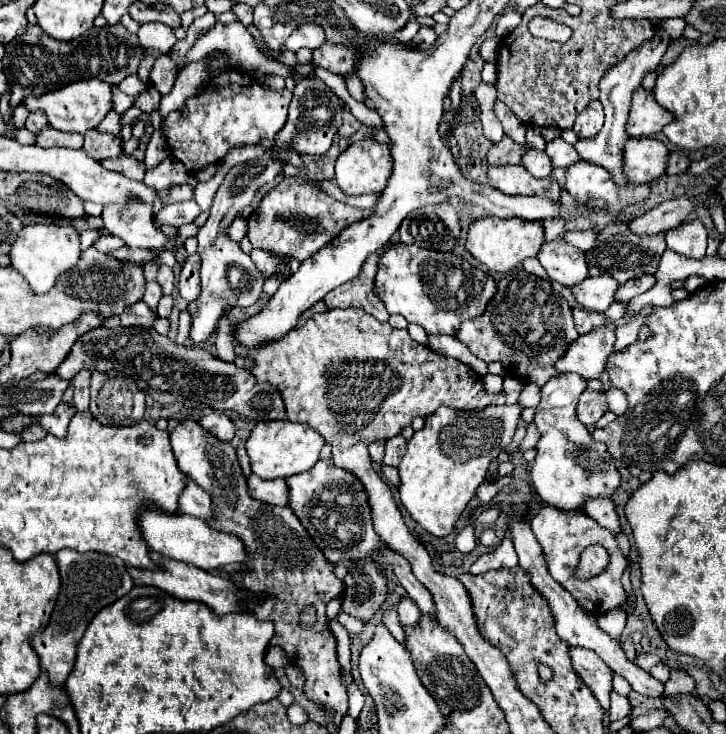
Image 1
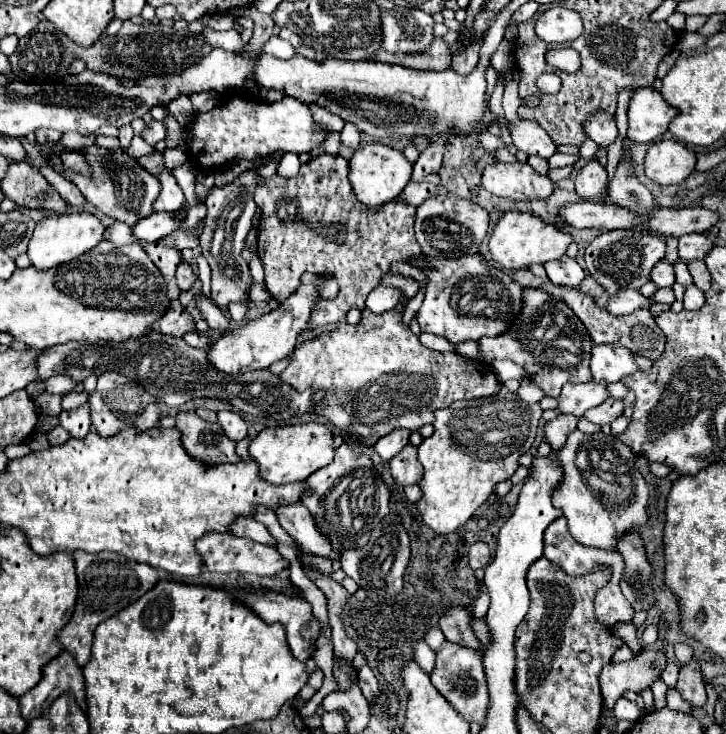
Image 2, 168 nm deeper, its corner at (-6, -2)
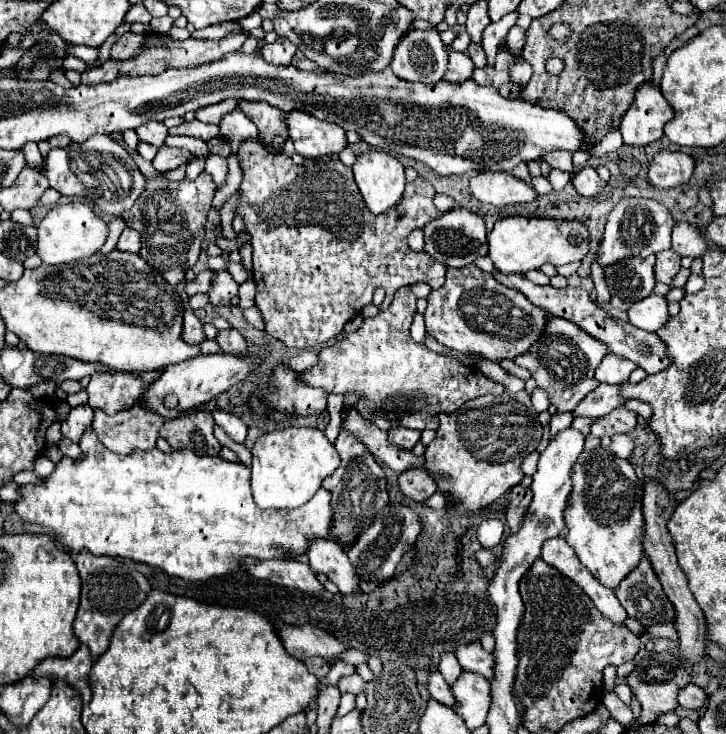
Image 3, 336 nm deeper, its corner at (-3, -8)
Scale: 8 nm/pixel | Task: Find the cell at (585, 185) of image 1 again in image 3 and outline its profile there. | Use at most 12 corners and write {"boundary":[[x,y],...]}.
{"boundary":[[593,167],[575,175],[573,187],[583,197],[595,197],[605,187]]}

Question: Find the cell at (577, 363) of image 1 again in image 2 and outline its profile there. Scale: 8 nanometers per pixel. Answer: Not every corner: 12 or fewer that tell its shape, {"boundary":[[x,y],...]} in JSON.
{"boundary":[[594,345],[594,381],[616,383],[636,373],[626,347]]}

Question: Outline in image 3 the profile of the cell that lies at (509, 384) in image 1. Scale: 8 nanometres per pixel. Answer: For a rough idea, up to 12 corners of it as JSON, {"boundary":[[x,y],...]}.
{"boundary":[[535,389],[531,395],[533,407],[541,413],[549,407],[547,393]]}

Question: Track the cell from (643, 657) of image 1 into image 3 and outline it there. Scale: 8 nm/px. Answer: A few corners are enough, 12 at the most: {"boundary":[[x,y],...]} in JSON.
{"boundary":[[691,683],[679,689],[681,707],[699,709],[705,701],[701,687]]}

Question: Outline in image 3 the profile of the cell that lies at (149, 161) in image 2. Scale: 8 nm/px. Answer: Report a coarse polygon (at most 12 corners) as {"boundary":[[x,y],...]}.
{"boundary":[[159,147],[153,167],[169,171],[189,161],[187,149]]}

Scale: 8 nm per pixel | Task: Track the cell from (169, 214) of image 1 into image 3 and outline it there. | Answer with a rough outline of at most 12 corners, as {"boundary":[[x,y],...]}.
{"boundary":[[127,227],[117,249],[139,253],[139,233]]}

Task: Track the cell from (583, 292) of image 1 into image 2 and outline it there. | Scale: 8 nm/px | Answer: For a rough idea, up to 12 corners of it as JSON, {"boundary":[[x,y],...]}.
{"boundary":[[626,289],[610,295],[612,315],[630,315],[650,309],[654,301],[640,291]]}

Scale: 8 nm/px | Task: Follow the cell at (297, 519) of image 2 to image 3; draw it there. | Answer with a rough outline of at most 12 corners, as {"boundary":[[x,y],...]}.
{"boundary":[[333,539],[311,541],[307,557],[341,593],[355,593],[359,579]]}

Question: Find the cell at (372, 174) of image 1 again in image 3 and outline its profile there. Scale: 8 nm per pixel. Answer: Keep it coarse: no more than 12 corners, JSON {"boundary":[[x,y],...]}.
{"boundary":[[365,151],[353,165],[371,213],[393,207],[405,169],[389,153]]}

